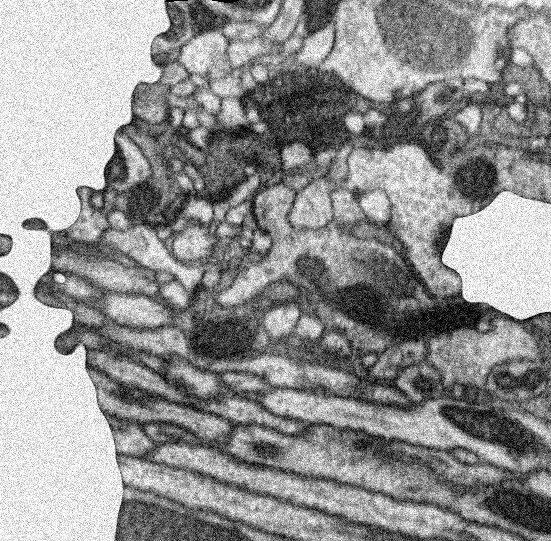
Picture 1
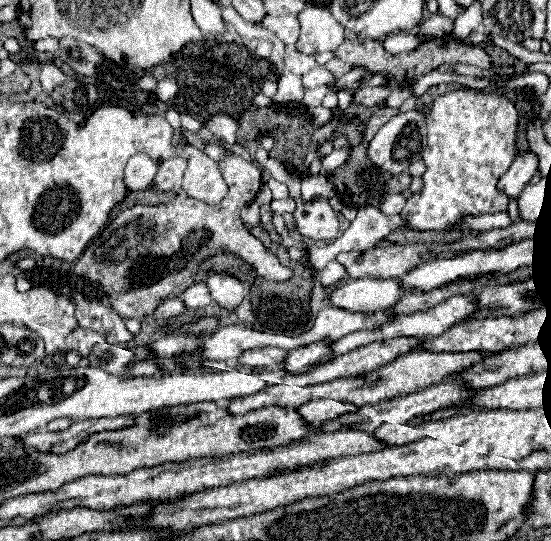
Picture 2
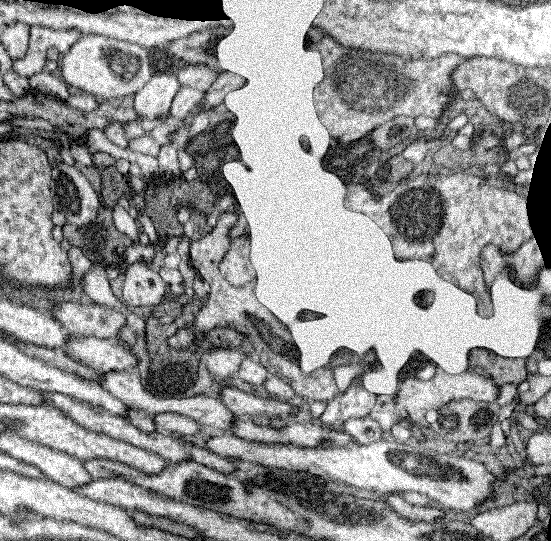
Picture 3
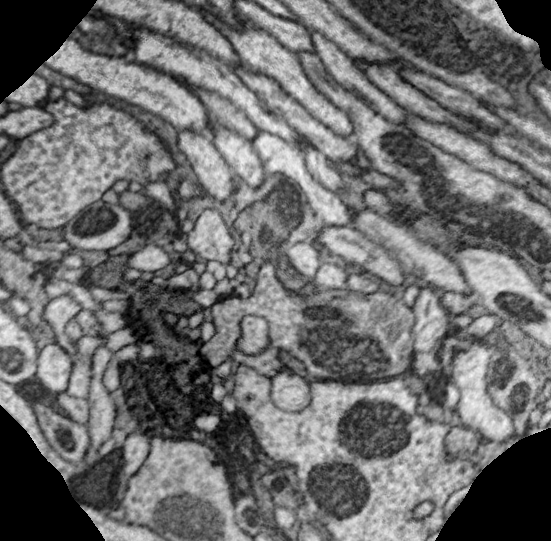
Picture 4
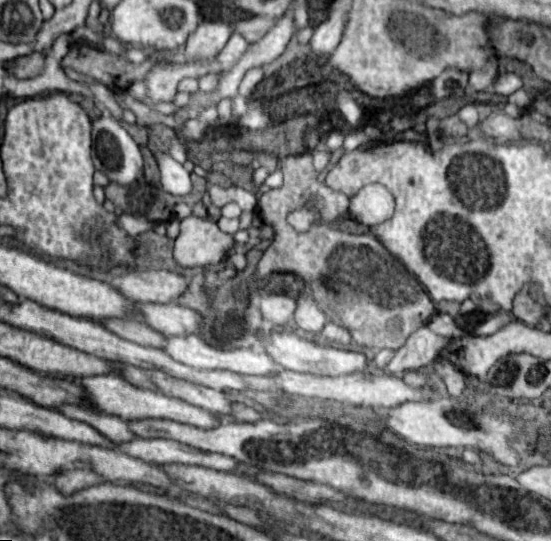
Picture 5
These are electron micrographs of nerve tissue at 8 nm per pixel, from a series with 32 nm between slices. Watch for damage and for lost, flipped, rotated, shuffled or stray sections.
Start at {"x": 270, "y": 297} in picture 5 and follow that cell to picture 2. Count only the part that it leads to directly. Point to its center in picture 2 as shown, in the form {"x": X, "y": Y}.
{"x": 227, "y": 291}

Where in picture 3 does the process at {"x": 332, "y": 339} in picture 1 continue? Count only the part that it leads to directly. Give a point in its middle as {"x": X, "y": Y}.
{"x": 274, "y": 386}

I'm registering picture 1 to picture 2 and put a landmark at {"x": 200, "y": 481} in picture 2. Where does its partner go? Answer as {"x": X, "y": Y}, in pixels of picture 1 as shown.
{"x": 321, "y": 503}

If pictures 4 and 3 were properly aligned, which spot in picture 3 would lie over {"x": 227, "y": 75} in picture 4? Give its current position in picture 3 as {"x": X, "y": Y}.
{"x": 55, "y": 387}

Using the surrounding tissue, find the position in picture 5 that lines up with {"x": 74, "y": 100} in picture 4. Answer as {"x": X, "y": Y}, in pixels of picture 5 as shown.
{"x": 10, "y": 228}

